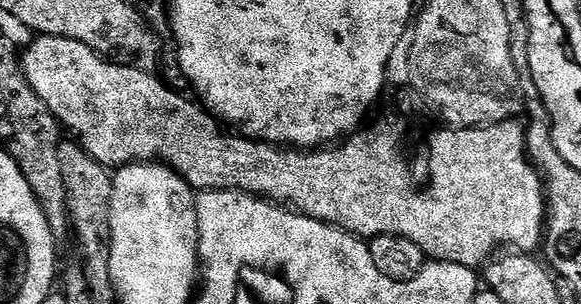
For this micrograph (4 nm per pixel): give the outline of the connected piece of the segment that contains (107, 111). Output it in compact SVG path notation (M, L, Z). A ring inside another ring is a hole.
M39 36L34 39L36 42L32 44L28 50L24 49L22 51L21 57L23 59L23 71L25 76L29 80L29 84L33 84L33 92L37 92L37 96L41 96L41 100L45 100L45 104L49 108L49 112L53 112L53 116L59 121L60 127L64 131L72 130L74 137L77 139L80 146L85 148L85 152L89 152L89 156L96 158L102 166L108 168L118 168L121 166L130 166L133 162L154 162L156 164L162 163L162 165L168 166L169 169L175 171L176 174L180 174L184 180L186 180L192 190L196 192L202 192L205 190L238 190L240 195L243 196L254 196L256 198L261 198L266 200L271 204L278 204L284 208L290 208L292 211L303 214L305 217L310 218L313 222L325 222L328 227L338 228L348 235L358 236L363 240L370 240L381 236L382 234L392 234L393 236L405 236L405 240L413 240L413 244L417 244L417 248L421 248L424 252L427 253L428 259L437 261L437 262L452 262L453 264L461 264L465 268L479 268L488 261L488 258L491 256L489 254L493 253L495 246L507 246L503 248L514 248L519 252L535 252L535 249L540 249L541 243L545 238L545 219L547 217L547 195L545 193L545 183L539 173L535 168L534 162L527 157L527 152L525 149L525 130L521 125L518 126L518 121L508 120L506 122L497 122L494 126L481 126L478 128L458 128L459 130L431 130L427 134L427 130L418 122L415 117L419 114L419 102L421 103L421 98L418 93L410 92L411 94L395 94L387 102L387 111L376 120L375 123L370 126L370 124L364 125L362 128L355 131L354 134L342 139L338 144L332 145L330 148L288 148L285 146L275 146L271 142L256 142L253 138L245 138L242 136L234 136L235 138L230 138L226 134L228 131L224 129L222 125L217 121L214 114L210 110L204 108L198 101L190 102L186 97L186 93L180 92L178 90L172 90L166 82L163 81L162 77L156 76L155 74L146 74L140 70L134 70L128 66L118 66L116 62L109 62L102 54L99 54L95 50L91 50L85 44L81 44L77 40L69 40L68 38L49 38L46 36Z

